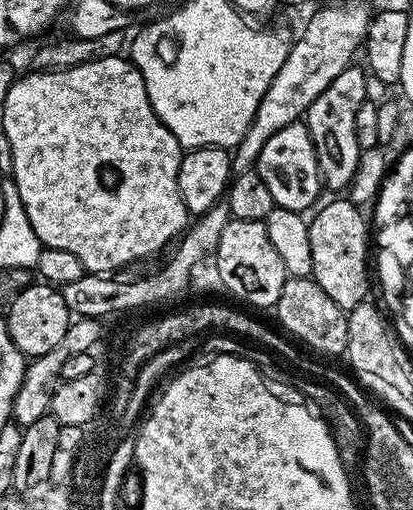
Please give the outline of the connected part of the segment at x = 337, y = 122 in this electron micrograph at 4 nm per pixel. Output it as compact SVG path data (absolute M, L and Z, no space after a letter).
M350 67L342 71L341 75L333 79L333 83L313 100L305 114L305 124L313 139L313 147L317 151L319 174L323 177L323 184L328 190L346 190L357 175L361 150L357 143L357 130L353 119L361 108L361 103L367 100L366 79L368 77L368 74L362 68L360 69Z

